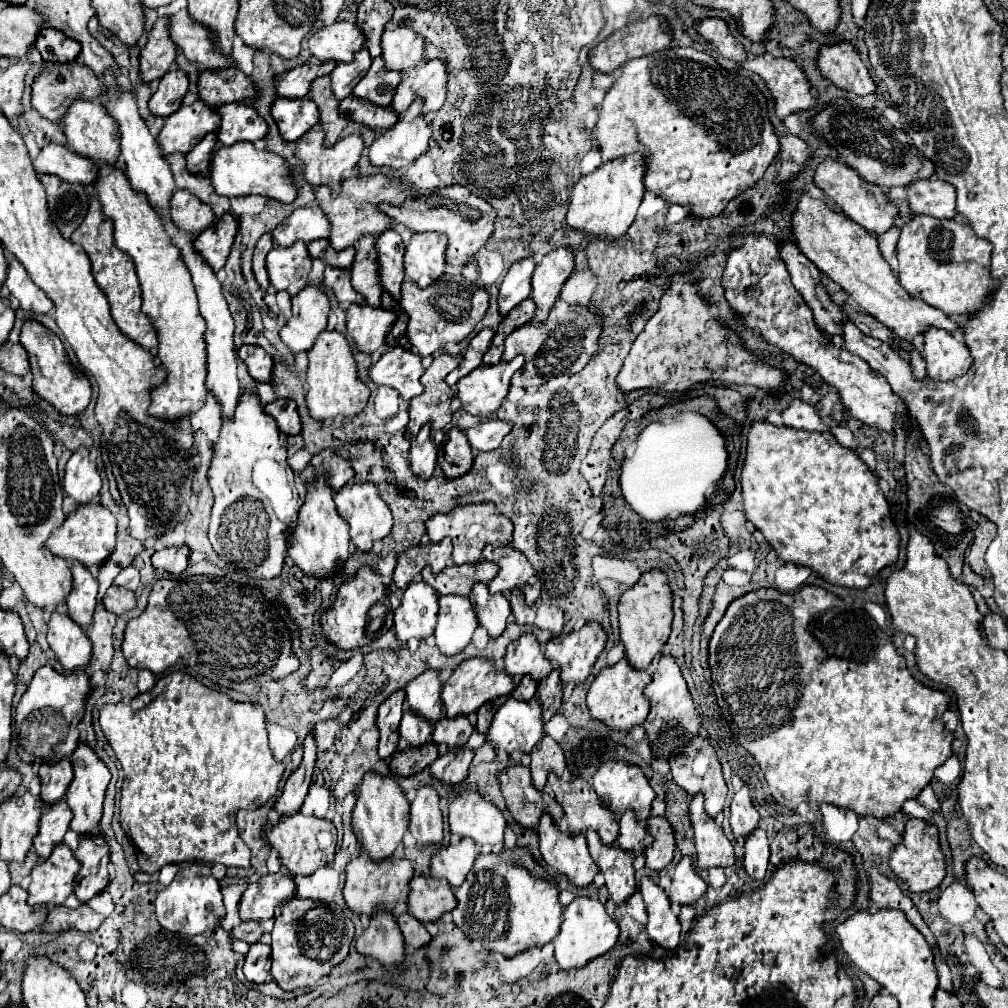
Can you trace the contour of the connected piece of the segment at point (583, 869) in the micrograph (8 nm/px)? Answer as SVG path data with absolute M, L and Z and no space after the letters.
M547 812L539 820L539 844L543 860L563 872L575 886L589 886L599 872L589 856L585 836L563 832Z

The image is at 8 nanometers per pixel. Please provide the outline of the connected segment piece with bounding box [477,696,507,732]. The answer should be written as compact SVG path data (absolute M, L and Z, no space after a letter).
M503 696L503 698L497 698L493 702L487 702L487 704L483 704L479 708L479 712L477 712L477 732L487 732L489 730L489 724L493 720L493 714L501 708L501 704L505 704L505 700L507 698Z

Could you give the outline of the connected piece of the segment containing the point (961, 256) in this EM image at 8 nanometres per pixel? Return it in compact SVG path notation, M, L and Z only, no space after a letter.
M913 214L913 218L901 228L897 260L897 276L903 290L911 298L949 312L949 316L975 314L999 284L989 272L991 244L985 238L979 238L969 224L961 224L957 220L937 220Z

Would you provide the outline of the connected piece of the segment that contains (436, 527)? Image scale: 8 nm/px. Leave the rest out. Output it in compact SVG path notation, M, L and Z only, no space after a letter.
M479 502L479 504L465 504L457 506L447 514L433 514L427 520L427 534L431 542L441 540L443 536L451 536L453 540L453 560L455 564L473 564L481 558L481 552L487 544L493 546L505 546L511 540L513 534L513 522L505 518L493 502Z

